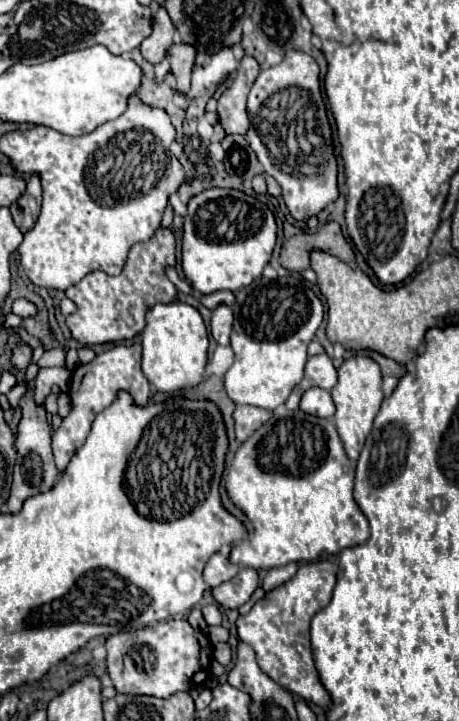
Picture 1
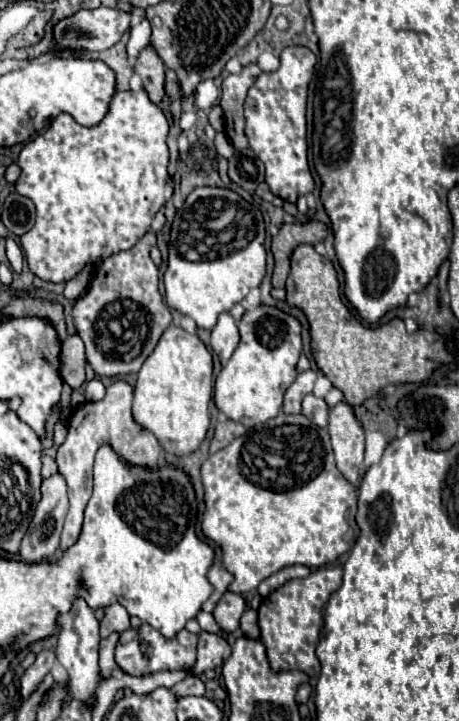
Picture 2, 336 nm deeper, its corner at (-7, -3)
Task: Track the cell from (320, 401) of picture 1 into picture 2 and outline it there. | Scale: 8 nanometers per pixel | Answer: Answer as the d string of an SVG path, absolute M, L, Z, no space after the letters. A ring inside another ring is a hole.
M307 394L303 398L303 414L307 418L311 418L311 422L315 422L315 426L327 426L327 416L329 416L329 408L325 404L323 398L317 398L313 394Z

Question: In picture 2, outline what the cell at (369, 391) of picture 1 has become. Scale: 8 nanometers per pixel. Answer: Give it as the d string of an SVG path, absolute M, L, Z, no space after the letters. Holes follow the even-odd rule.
M339 402L329 414L327 426L335 462L339 472L351 482L357 484L357 468L363 464L365 452L365 432L347 402Z

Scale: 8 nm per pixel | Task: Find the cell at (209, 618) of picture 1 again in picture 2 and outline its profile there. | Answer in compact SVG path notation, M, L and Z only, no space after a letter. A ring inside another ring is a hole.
M199 612L199 614L197 614L197 622L199 622L201 630L205 630L205 632L215 632L215 634L221 632L219 624L215 622L213 614L209 614L209 612Z

